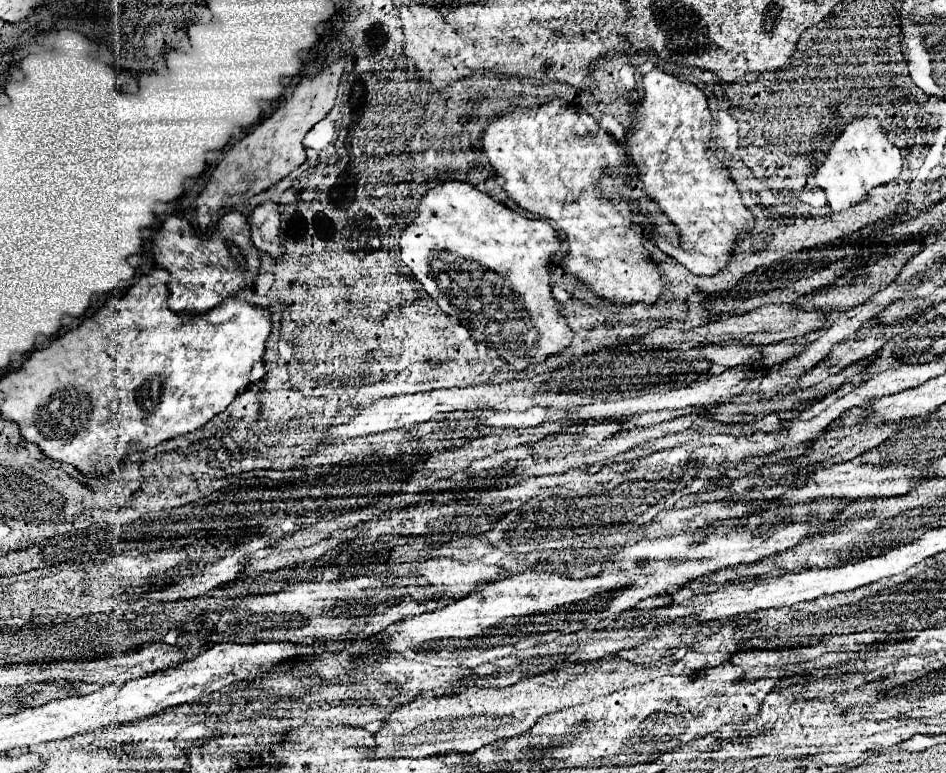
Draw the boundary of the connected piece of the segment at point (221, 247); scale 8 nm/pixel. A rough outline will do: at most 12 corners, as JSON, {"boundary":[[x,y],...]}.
{"boundary":[[169,214],[153,256],[169,308],[207,312],[251,286],[259,250],[247,218],[201,238]]}

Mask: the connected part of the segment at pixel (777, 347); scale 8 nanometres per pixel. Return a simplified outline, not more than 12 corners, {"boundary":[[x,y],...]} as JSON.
{"boundary":[[805,338],[761,346],[763,366],[777,366],[805,350]]}

